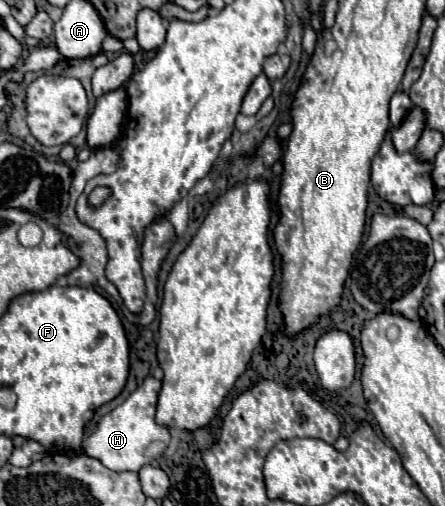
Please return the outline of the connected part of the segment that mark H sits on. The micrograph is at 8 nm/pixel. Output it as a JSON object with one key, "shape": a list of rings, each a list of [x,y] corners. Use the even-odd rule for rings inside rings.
{"shape":[[[146,377],[144,383],[122,405],[118,405],[98,421],[94,433],[84,439],[82,451],[90,457],[96,457],[104,467],[112,471],[138,471],[142,465],[162,455],[170,441],[170,431],[168,427],[156,425],[154,421],[158,393],[160,381],[156,381],[154,377]]]}

